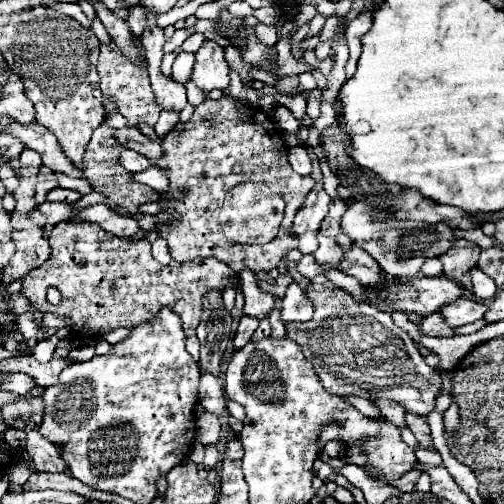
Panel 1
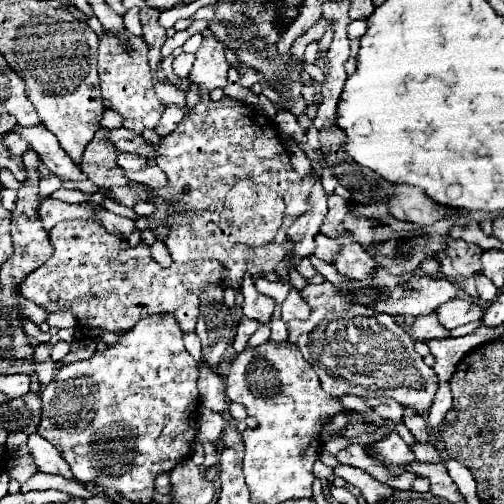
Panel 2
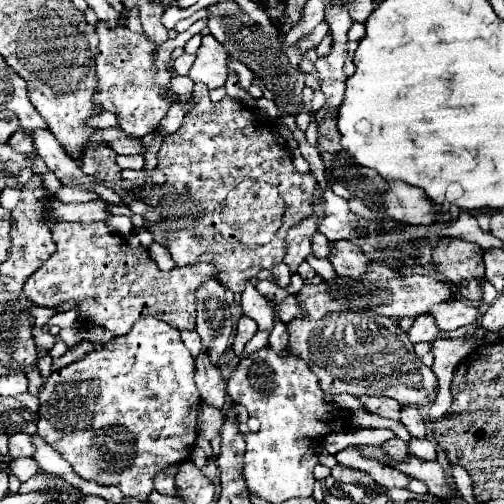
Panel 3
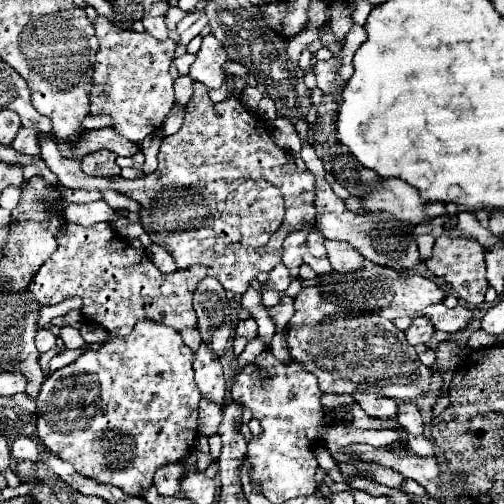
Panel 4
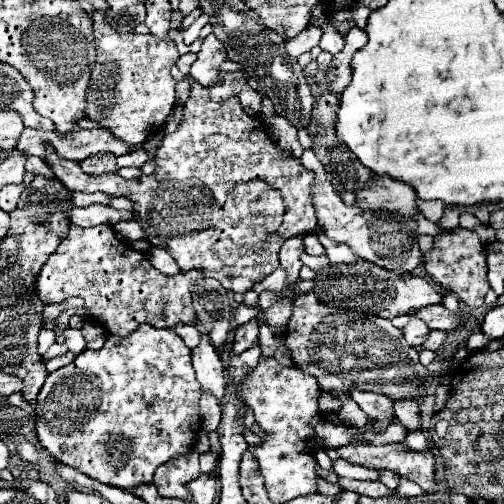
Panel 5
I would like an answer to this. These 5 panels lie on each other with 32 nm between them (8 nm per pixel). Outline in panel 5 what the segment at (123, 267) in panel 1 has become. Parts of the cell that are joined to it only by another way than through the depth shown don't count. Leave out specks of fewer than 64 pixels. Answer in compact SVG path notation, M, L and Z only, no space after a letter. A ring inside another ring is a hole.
M72 224L68 236L60 240L58 250L40 270L34 292L44 304L58 304L68 296L80 296L94 322L102 324L110 334L128 336L136 330L138 320L156 324L157 328L194 324L196 314L190 288L200 278L204 278L204 270L198 268L172 276L158 272L144 252L120 242L108 224L92 228Z

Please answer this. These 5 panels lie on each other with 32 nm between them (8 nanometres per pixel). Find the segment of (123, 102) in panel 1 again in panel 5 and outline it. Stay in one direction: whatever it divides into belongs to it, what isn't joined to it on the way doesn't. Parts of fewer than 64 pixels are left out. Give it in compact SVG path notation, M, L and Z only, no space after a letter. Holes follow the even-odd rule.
M100 12L92 20L98 54L92 70L92 88L88 88L86 116L104 120L104 128L128 144L142 144L164 124L174 108L176 80L170 76L170 68L178 60L176 44L170 38L156 38L152 34L120 34Z

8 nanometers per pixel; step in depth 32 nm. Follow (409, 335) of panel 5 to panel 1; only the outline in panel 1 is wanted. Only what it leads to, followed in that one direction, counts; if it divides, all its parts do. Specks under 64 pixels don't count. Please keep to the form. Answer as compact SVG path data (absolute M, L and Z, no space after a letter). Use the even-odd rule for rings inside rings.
M432 312L422 322L422 332L428 336L440 336L440 338L452 338L456 336L456 328L452 328L440 312Z

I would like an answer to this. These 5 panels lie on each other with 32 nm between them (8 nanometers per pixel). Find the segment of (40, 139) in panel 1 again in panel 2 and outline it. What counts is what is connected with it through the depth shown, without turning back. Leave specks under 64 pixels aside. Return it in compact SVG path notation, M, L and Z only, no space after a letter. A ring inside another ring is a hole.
M42 124L30 126L30 128L14 126L12 132L22 136L30 144L30 148L34 152L38 152L44 166L48 166L50 172L54 172L56 176L70 178L70 180L84 180L86 178L82 174L82 170L72 160L68 160L68 154L60 148L56 136L52 136L52 132L48 132Z

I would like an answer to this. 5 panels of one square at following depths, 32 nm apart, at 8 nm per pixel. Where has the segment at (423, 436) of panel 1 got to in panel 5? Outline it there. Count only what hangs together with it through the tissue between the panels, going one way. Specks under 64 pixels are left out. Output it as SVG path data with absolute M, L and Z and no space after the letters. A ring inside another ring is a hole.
M396 400L396 422L400 422L406 430L420 430L420 412L414 400Z

